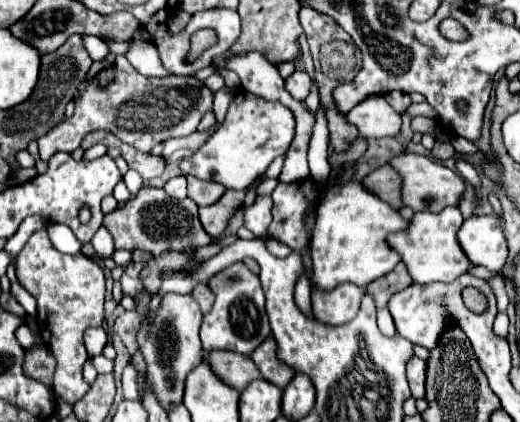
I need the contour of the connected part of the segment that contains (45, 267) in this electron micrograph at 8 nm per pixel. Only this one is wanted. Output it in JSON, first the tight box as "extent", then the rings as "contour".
{"extent":[17,229,105,403],"contour":[[[41,229],[29,237],[23,251],[17,257],[17,281],[37,299],[37,325],[45,347],[55,355],[57,369],[53,377],[53,389],[57,401],[75,403],[87,391],[89,385],[83,381],[83,363],[89,359],[83,333],[89,327],[103,323],[103,297],[105,297],[105,275],[103,269],[89,257],[59,253]]]}

